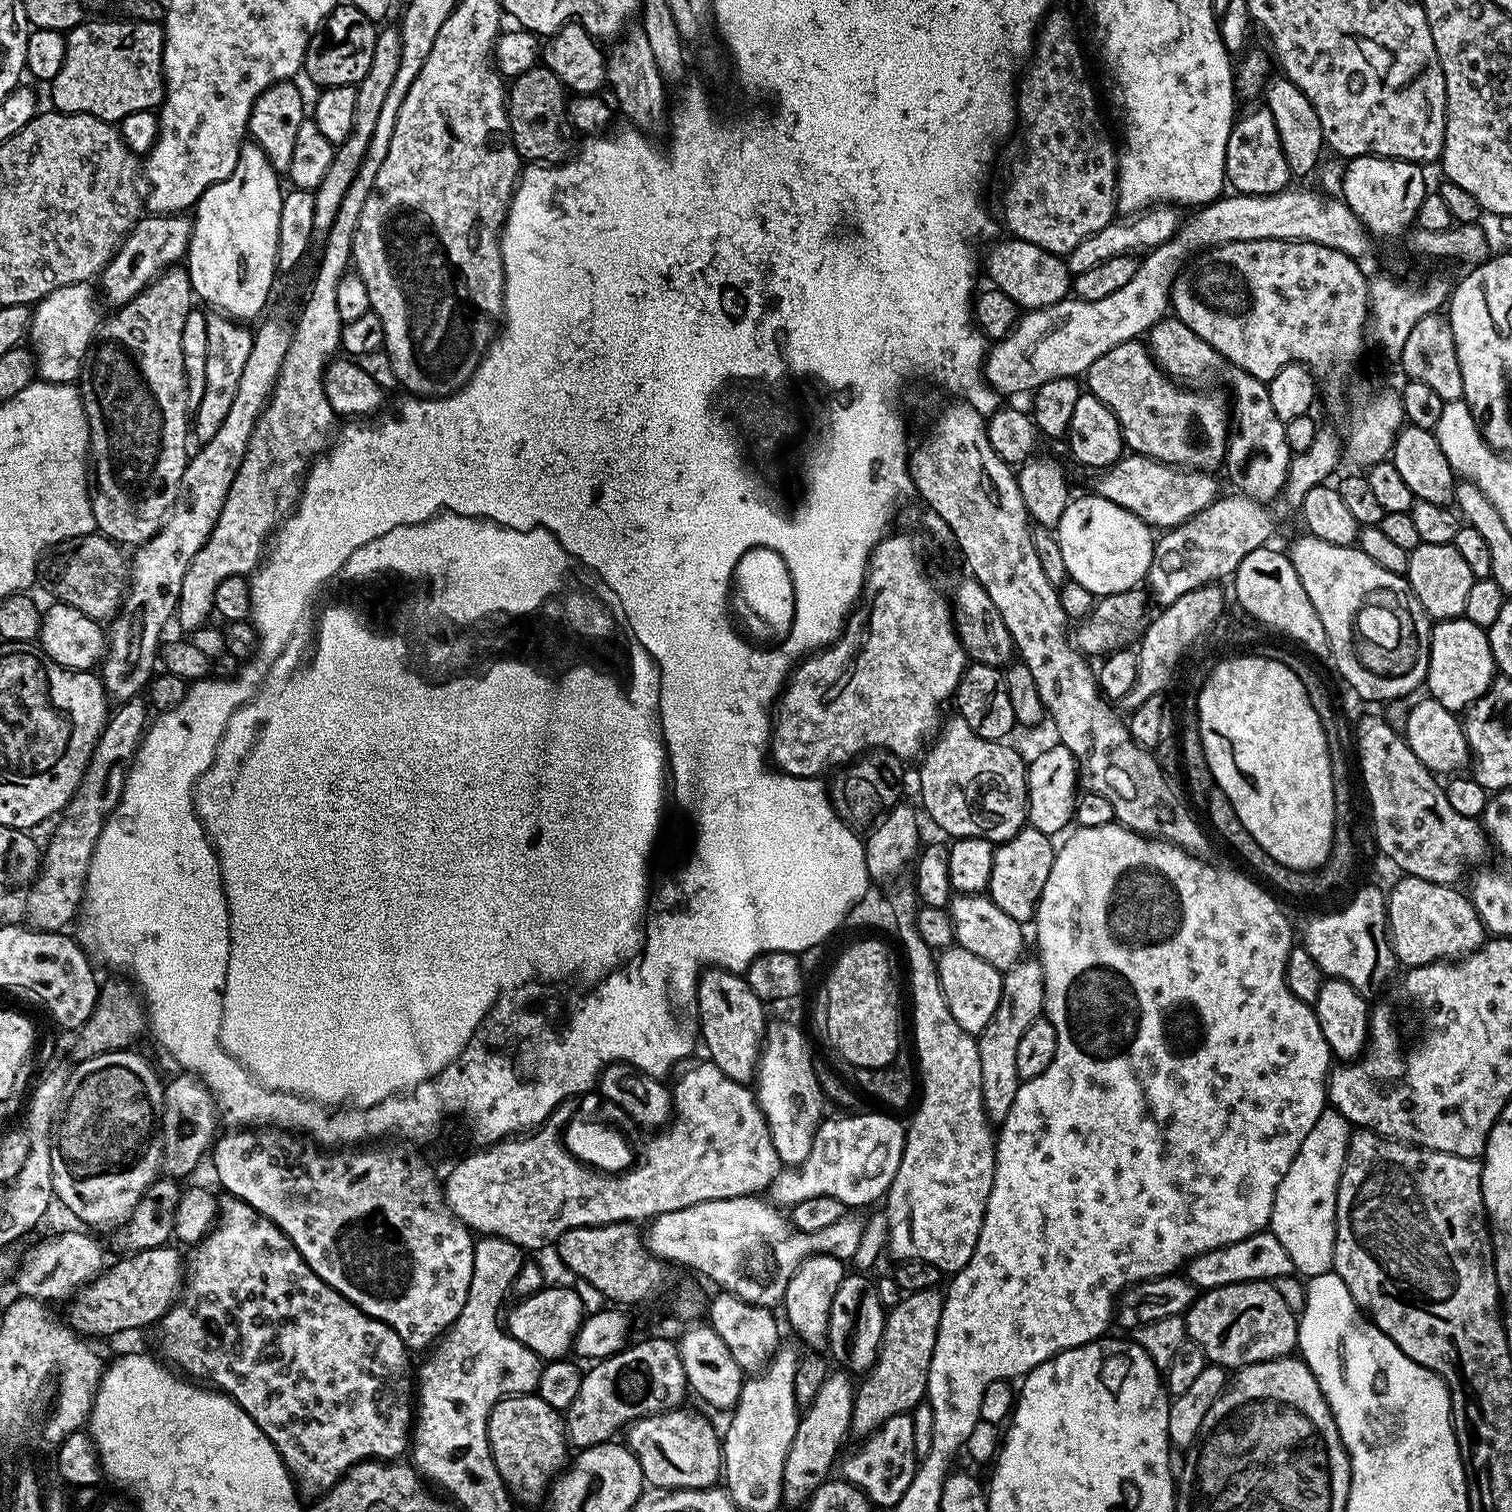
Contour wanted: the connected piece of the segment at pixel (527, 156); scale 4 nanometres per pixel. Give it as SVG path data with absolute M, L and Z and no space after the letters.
M546 66L531 68L515 77L511 81L510 87L506 92L506 103L508 105L508 129L512 132L512 141L518 150L521 161L531 162L532 164L563 164L573 155L572 136L574 129L571 121L568 120L568 101L569 93L564 87L564 82L558 78Z

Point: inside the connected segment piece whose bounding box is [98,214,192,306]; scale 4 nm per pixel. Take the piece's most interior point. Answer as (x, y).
(157, 241)

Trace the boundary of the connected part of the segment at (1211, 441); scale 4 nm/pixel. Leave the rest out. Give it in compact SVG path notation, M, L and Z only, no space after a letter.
M1139 339L1122 342L1102 354L1089 366L1086 379L1087 391L1099 398L1114 414L1114 418L1118 418L1125 445L1133 453L1189 470L1216 470L1216 467L1224 464L1230 431L1230 412L1225 401L1223 404L1218 397L1207 396L1204 390L1180 392L1181 385L1157 365L1151 351Z

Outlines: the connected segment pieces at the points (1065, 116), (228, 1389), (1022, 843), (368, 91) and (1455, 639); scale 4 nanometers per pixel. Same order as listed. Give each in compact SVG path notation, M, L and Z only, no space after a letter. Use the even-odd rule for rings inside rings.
M1059 6L1053 7L1048 15L1044 17L1034 45L1034 55L1027 65L1028 73L1023 73L1018 84L1018 124L1024 127L1024 157L1016 164L1016 169L1012 172L1012 177L1008 180L1008 185L1004 188L1004 224L1009 228L1011 235L1017 240L1025 240L1034 246L1042 246L1042 250L1057 254L1067 254L1082 242L1090 234L1102 230L1102 226L1112 223L1117 215L1116 211L1116 161L1118 159L1117 145L1112 145L1112 140L1108 137L1108 128L1104 125L1104 120L1100 117L1100 104L1096 101L1096 92L1092 89L1092 84L1088 81L1088 68L1084 65L1084 52L1080 49L1080 40L1076 37L1076 28L1072 25L1072 16L1068 12L1063 12Z
M256 1222L260 1224L236 1224L232 1228L232 1256L204 1256L200 1260L200 1272L187 1277L180 1289L180 1296L172 1303L167 1317L160 1321L156 1332L155 1355L163 1363L173 1366L185 1377L196 1382L211 1382L219 1391L231 1396L236 1404L250 1414L250 1418L270 1438L278 1450L284 1464L295 1483L298 1492L305 1501L312 1502L324 1495L339 1482L341 1476L353 1471L363 1460L392 1460L409 1451L410 1433L414 1428L414 1368L408 1365L410 1350L398 1338L390 1326L380 1320L367 1316L356 1304L346 1299L338 1290L334 1290L302 1258L291 1238L277 1224ZM176 1328L185 1328L190 1332L190 1350L180 1350L176 1345Z
M1025 826L1014 838L1005 840L1003 844L996 848L994 854L994 868L990 870L990 880L986 889L988 899L998 906L998 910L1014 918L1021 926L1027 925L1036 915L1036 903L1040 900L1042 890L1046 886L1046 878L1050 878L1050 866L1056 857L1053 837L1042 834L1042 830Z
M381 27L376 33L374 42L374 59L370 62L370 70L366 70L366 78L355 85L356 101L354 102L354 126L350 130L350 138L337 148L330 162L330 170L326 170L326 178L314 190L314 230L317 234L326 234L330 226L334 226L334 218L338 214L338 206L342 206L342 198L346 198L346 190L350 190L350 182L358 174L364 161L366 146L370 146L370 134L374 134L374 126L378 123L378 113L382 111L382 102L386 102L386 94L390 94L390 86L398 75L398 65L402 63L402 38L399 27Z
M1463 618L1433 623L1428 642L1427 695L1442 702L1454 713L1463 713L1492 685L1497 675L1496 660L1490 650L1488 633L1474 622Z

